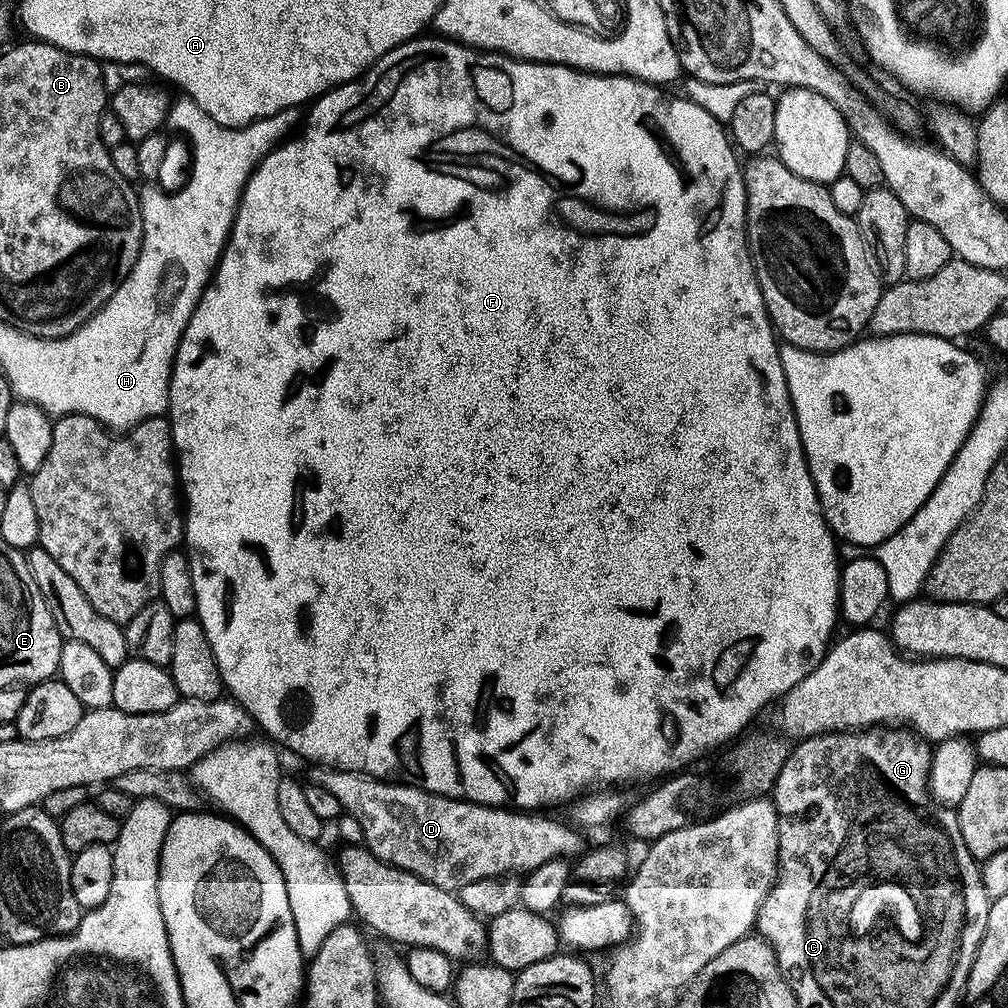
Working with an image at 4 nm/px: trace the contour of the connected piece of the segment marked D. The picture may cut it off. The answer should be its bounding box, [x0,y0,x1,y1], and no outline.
[311,766,584,890]

